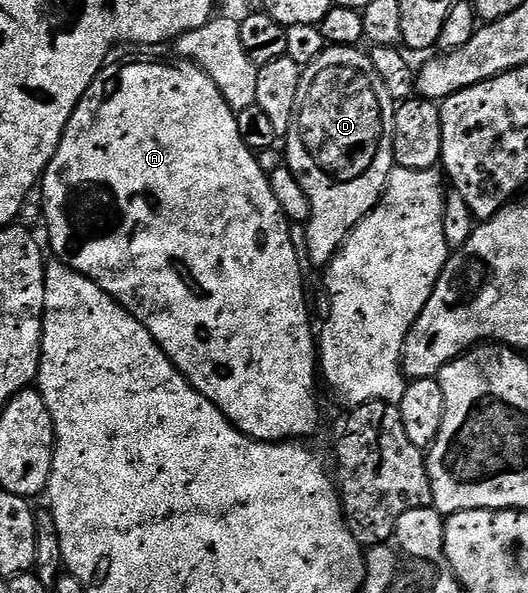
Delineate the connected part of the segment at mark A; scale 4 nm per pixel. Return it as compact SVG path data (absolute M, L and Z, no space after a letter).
M184 59L173 61L129 61L126 65L106 64L100 75L93 80L91 87L83 95L79 107L75 107L75 111L63 131L63 139L59 143L51 163L45 169L45 176L39 182L39 194L41 193L42 199L45 200L45 221L49 224L49 245L53 248L52 256L56 260L63 262L63 264L70 265L72 269L79 271L87 279L94 281L99 288L107 291L107 295L111 295L114 301L118 301L135 319L139 319L139 323L143 323L143 327L147 327L147 331L159 343L159 347L172 359L174 367L201 394L207 399L211 399L211 403L215 403L215 407L219 407L219 411L223 411L226 419L241 433L246 433L248 437L254 437L257 441L271 441L274 443L290 439L307 439L305 437L315 432L317 424L321 421L321 405L317 402L319 341L315 336L315 325L313 329L312 323L309 322L309 319L311 320L311 301L309 297L308 299L305 298L305 277L301 274L301 261L297 258L300 257L299 250L293 246L293 240L289 234L291 222L285 216L284 211L281 210L281 204L273 190L270 174L264 173L260 169L260 165L257 162L257 153L249 149L247 143L243 143L243 135L239 135L239 123L237 122L236 112L227 104L225 97L219 91L219 87L193 62Z

